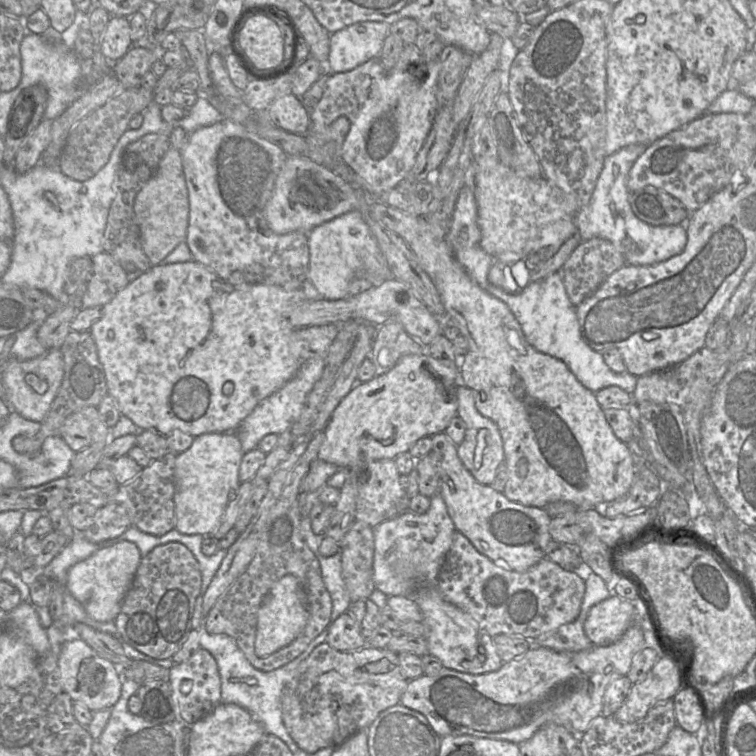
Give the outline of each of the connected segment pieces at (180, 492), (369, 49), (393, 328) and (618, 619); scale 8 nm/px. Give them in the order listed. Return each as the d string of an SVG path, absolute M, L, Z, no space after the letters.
M236 432L200 435L186 451L177 455L174 466L176 530L187 535L210 536L218 528L227 505L241 485L239 468L243 456Z
M363 21L330 34L327 69L332 73L347 72L378 57L390 26L386 22Z
M387 322L377 328L369 358L378 376L390 371L404 356L423 353L425 346L410 336L401 323Z
M612 595L590 609L584 622L584 632L593 646L608 646L635 621L634 602Z

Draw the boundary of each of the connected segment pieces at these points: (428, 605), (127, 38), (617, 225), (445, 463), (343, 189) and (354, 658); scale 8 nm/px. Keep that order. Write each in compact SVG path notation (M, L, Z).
M435 586L422 587L412 596L423 614L424 638L428 654L436 657L445 668L470 674L484 674L498 670L503 661L492 637L466 612L445 601Z
M112 16L104 30L98 46L99 50L108 61L115 63L120 60L133 45L129 18Z
M632 144L606 156L603 168L587 205L576 213L575 225L582 241L602 238L610 241L624 256L626 264L653 265L678 255L687 243L686 223L652 226L641 221L632 211L627 187L629 171L647 146Z
M444 432L435 434L431 438L432 450L429 454L433 454L433 456L435 456L435 462L437 465L438 472L438 493L441 495L446 504L448 514L452 519L456 530L462 533L466 538L468 538L468 540L472 543L472 545L477 549L478 552L485 555L494 562L497 562L499 564L503 563L507 568L509 568L510 570L514 570L516 572L527 571L528 569L536 565L539 561L541 561L543 558L545 558L545 548L552 539L549 533L549 524L552 517L547 513L547 511L544 508L524 506L518 502L511 501L504 496L503 492L498 492L494 490L490 485L480 484L465 468L460 458L458 457L457 446L452 441L450 441L448 436Z
M288 156L266 203L264 218L276 234L309 233L315 227L352 210L358 210L358 198L350 183L308 158Z
M326 642L317 646L300 663L281 694L282 720L299 748L307 753L335 748L356 732L366 730L382 711L400 703L408 680L401 674L398 654L386 648L370 646L356 651L338 651Z

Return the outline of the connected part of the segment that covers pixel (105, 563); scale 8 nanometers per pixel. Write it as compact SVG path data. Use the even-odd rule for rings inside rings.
M130 541L103 547L69 569L66 590L81 603L86 613L94 620L114 621L132 585L141 558L138 547Z

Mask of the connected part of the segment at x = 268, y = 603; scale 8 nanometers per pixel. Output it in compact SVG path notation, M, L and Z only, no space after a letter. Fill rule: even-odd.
M292 574L278 580L264 597L258 611L255 653L266 657L287 646L304 630L309 617L308 599L300 581Z

